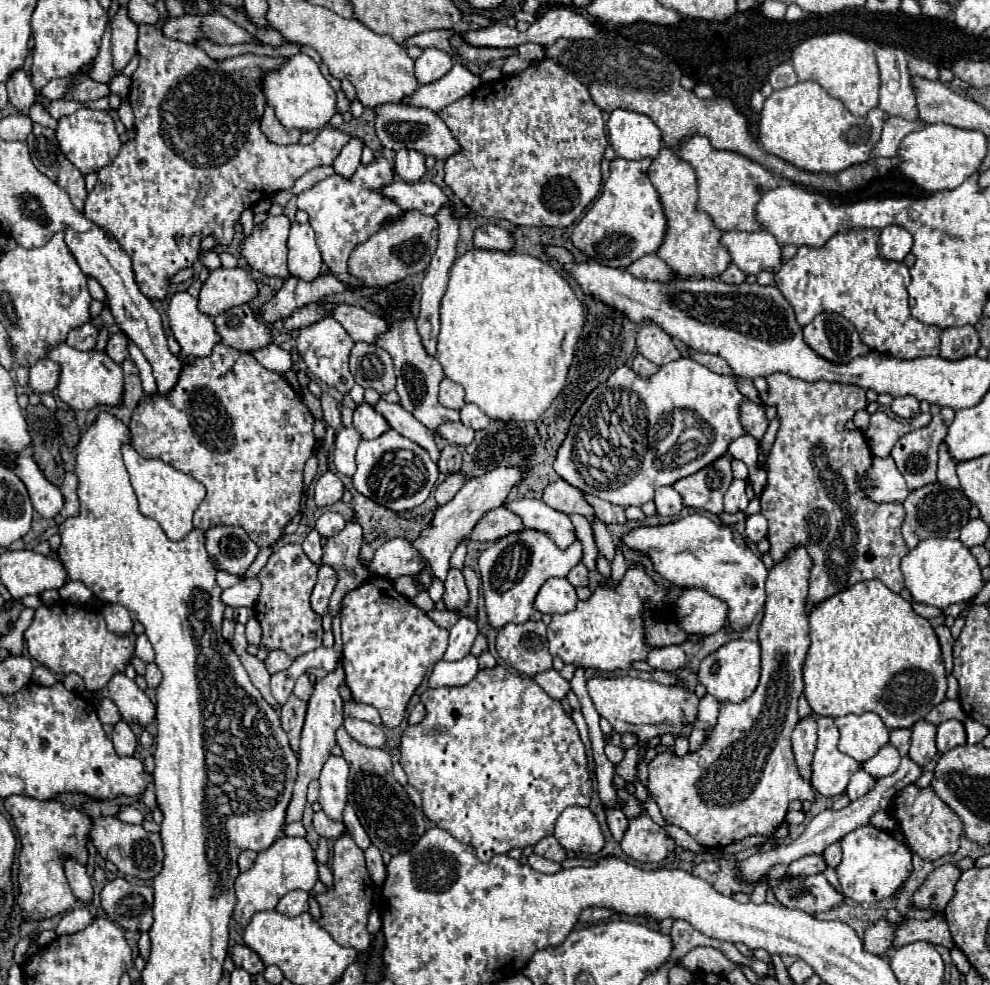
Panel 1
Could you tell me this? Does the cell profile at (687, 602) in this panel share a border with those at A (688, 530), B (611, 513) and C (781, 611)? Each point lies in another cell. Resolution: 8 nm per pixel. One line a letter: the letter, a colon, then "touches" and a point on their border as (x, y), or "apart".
A: touches (715, 596)
B: apart
C: apart

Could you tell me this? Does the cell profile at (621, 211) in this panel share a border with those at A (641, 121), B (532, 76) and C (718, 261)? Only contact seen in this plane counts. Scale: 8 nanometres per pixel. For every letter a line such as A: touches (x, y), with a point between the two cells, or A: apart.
A: touches (633, 159)
B: touches (597, 195)
C: touches (661, 205)

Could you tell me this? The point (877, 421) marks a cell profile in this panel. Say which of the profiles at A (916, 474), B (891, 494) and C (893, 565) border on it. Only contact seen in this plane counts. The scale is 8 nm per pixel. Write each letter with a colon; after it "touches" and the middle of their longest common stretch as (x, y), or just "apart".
A: touches (909, 432)
B: touches (881, 457)
C: touches (867, 444)

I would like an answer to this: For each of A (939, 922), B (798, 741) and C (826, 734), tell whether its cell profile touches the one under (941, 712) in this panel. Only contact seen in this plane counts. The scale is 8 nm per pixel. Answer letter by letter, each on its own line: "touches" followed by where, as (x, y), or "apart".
A: apart
B: apart
C: apart

